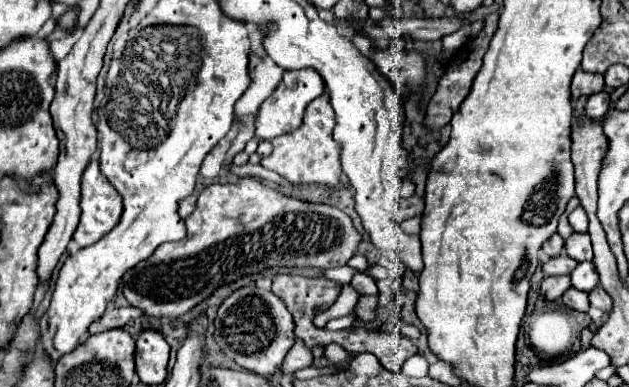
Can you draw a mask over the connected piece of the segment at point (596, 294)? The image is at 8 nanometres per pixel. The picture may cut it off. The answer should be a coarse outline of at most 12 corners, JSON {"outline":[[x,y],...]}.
{"outline":[[598,285],[590,291],[590,305],[612,309],[612,297]]}

